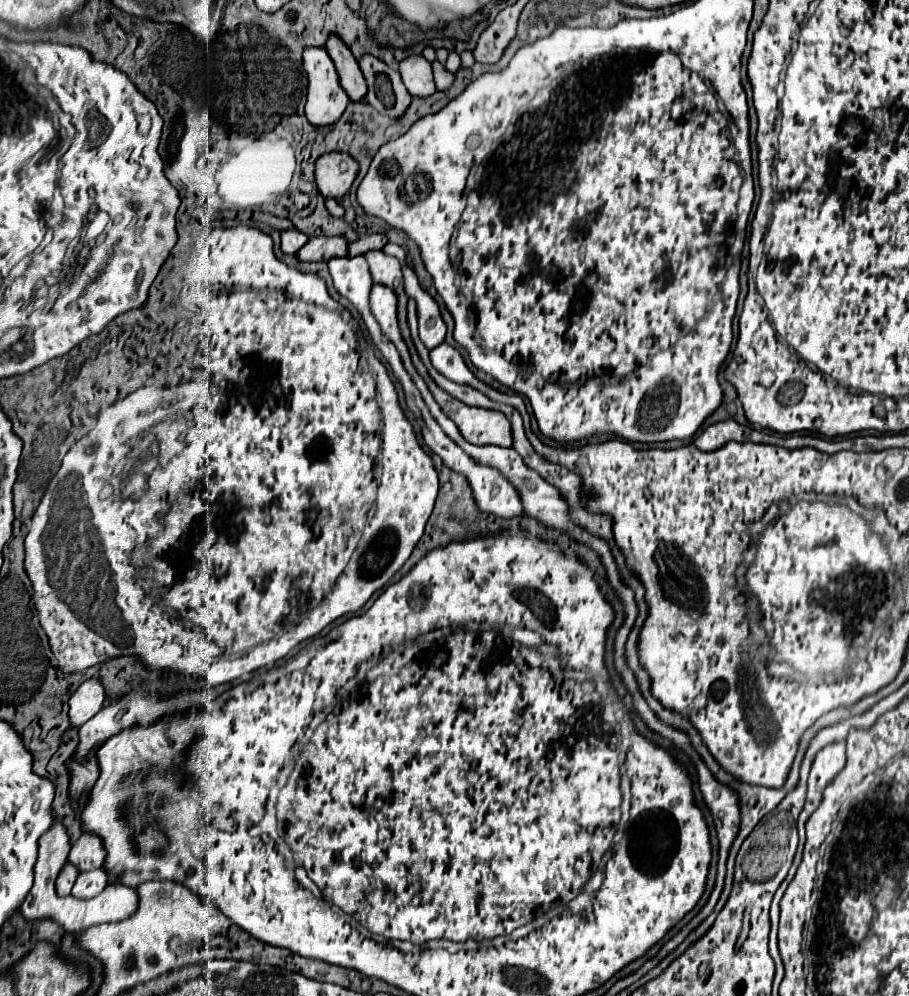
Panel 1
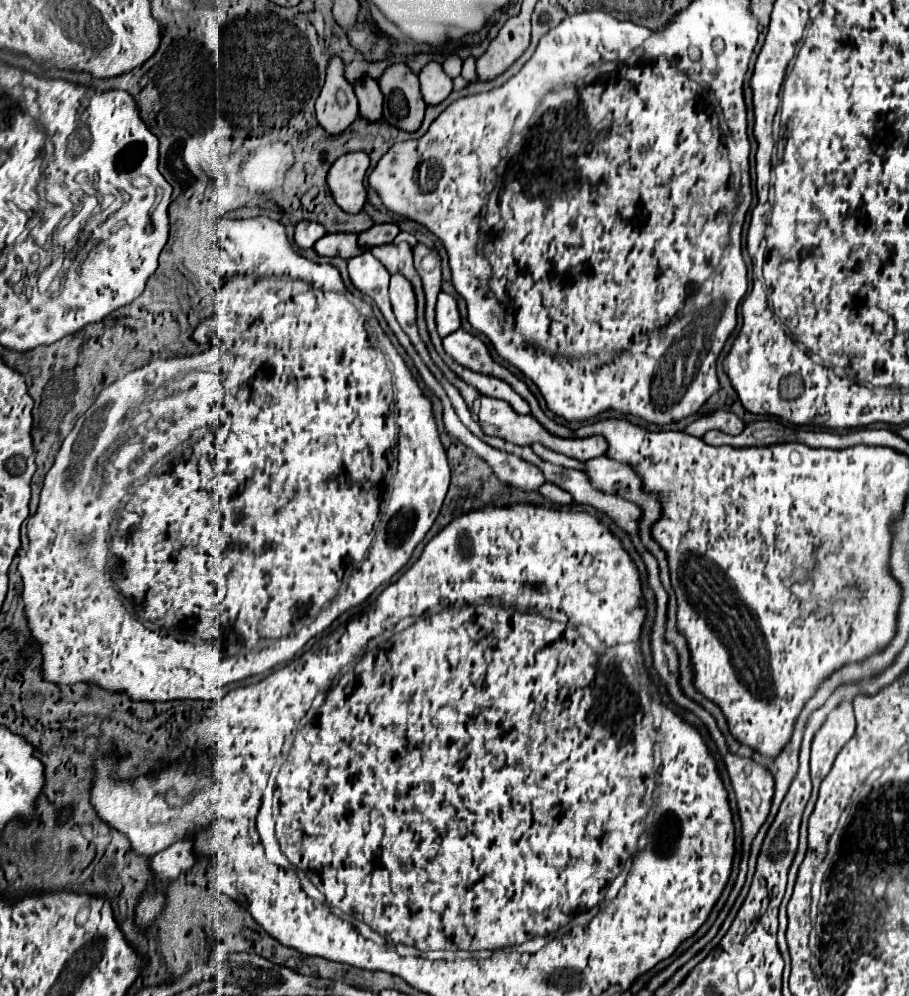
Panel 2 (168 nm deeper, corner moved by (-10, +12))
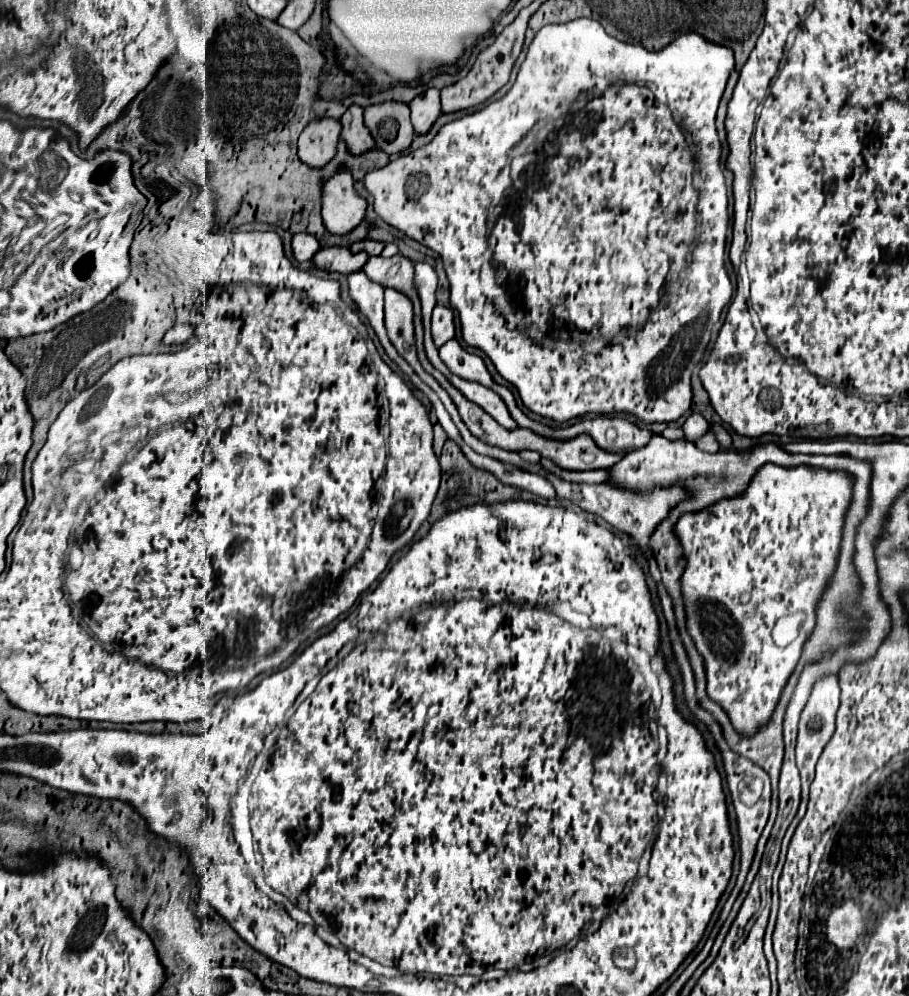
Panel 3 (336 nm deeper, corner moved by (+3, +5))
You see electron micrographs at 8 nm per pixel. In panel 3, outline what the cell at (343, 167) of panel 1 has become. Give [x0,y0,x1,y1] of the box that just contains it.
[323,171,367,235]

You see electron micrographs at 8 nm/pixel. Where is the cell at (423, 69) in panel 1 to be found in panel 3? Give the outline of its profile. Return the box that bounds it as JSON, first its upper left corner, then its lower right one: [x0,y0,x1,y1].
[409,89,441,135]

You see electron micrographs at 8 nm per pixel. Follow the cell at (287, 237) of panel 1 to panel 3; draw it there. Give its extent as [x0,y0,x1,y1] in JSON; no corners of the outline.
[291,233,321,261]

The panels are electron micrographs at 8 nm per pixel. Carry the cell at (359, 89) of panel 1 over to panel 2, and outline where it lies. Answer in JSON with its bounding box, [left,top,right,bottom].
[354,76,384,120]

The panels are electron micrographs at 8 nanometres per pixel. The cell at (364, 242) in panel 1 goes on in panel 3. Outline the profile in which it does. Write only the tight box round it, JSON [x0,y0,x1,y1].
[349,239,385,255]

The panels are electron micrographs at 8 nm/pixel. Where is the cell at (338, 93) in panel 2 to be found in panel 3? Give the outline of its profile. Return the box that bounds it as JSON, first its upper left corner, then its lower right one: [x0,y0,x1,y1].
[297,119,339,169]

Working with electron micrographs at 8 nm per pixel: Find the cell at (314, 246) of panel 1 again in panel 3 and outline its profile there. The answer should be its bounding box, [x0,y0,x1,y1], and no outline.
[313,247,369,275]

